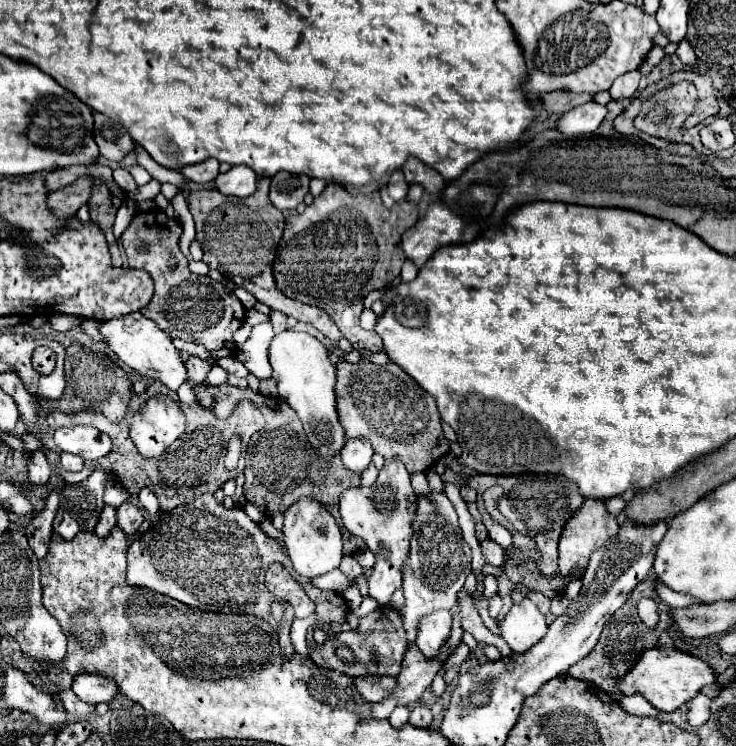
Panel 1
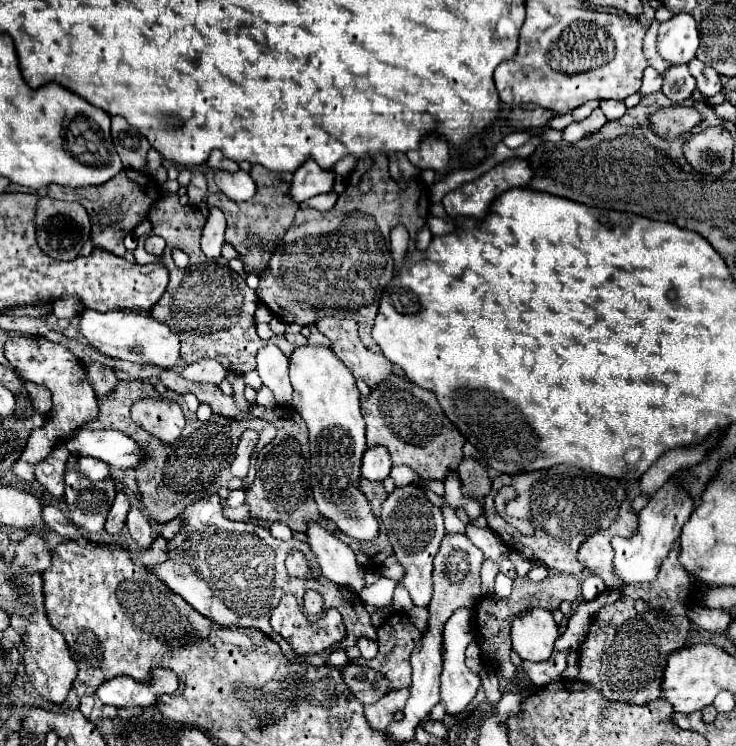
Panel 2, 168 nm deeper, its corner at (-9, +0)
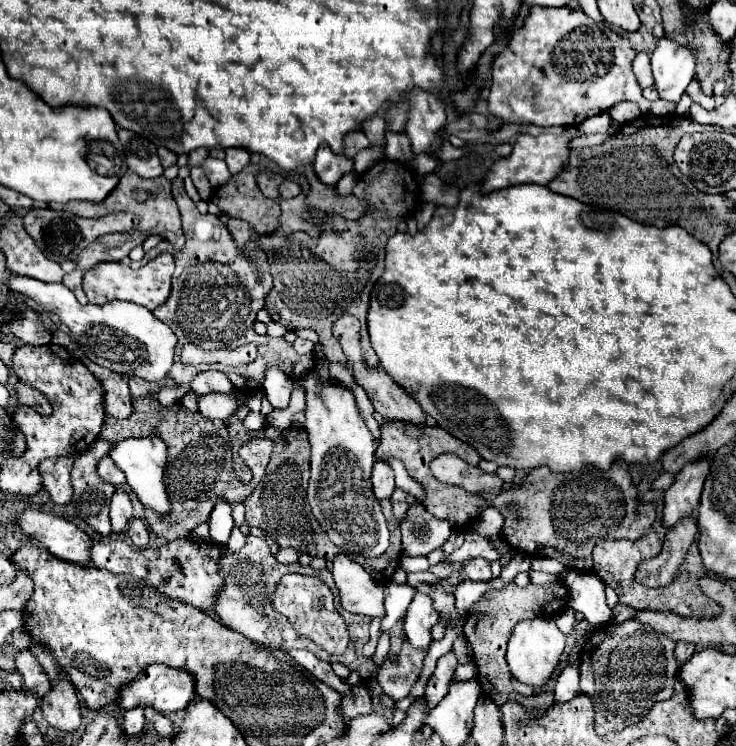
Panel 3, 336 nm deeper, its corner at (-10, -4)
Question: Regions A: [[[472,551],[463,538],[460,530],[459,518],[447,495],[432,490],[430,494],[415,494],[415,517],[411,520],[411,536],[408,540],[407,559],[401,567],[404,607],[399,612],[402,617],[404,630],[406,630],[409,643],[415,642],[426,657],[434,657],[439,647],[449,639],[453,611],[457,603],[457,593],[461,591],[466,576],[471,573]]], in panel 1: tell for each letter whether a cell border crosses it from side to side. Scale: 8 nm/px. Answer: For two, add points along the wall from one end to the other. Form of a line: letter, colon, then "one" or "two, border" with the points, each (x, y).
A: two, border (452, 611), (441, 608), (425, 613), (417, 621), (416, 633), (414, 635), (415, 641)

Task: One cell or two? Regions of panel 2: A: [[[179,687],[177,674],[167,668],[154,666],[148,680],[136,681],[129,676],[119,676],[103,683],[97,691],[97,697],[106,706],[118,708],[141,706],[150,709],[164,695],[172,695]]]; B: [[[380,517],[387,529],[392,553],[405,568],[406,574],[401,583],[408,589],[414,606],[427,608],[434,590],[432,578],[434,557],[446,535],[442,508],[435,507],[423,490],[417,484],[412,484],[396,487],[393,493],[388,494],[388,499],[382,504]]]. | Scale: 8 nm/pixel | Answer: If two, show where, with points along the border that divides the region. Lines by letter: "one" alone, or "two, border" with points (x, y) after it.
A: one
B: one

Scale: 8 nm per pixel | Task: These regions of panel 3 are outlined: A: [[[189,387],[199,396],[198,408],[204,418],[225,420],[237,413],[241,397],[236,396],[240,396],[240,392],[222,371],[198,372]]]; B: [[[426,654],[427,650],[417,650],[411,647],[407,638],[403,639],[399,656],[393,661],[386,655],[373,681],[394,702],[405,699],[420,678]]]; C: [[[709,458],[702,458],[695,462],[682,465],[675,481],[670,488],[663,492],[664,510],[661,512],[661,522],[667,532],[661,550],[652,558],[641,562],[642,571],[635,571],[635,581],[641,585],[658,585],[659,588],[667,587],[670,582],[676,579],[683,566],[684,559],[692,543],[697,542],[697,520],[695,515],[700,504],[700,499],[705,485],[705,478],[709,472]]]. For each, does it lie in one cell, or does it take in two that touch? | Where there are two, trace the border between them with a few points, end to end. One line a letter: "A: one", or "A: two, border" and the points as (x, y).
A: two, border (236, 389), (228, 393), (215, 391), (199, 396)
B: one
C: two, border (694, 515), (682, 518), (667, 531)

